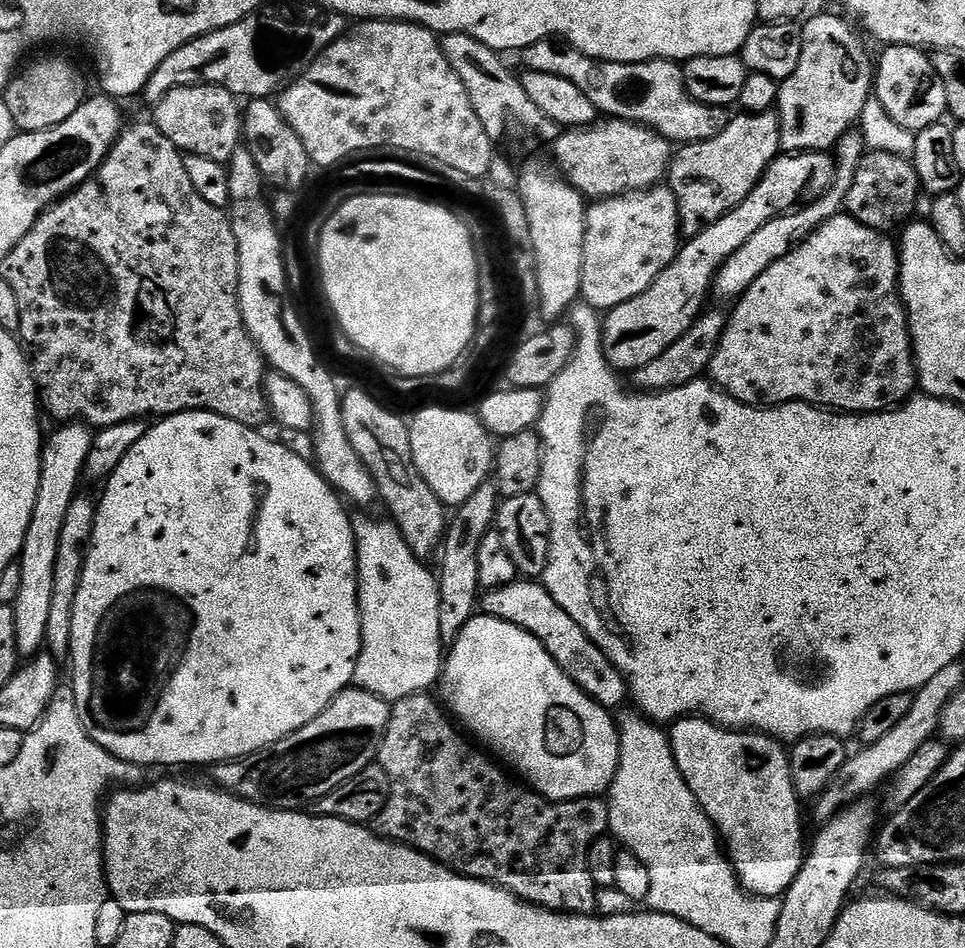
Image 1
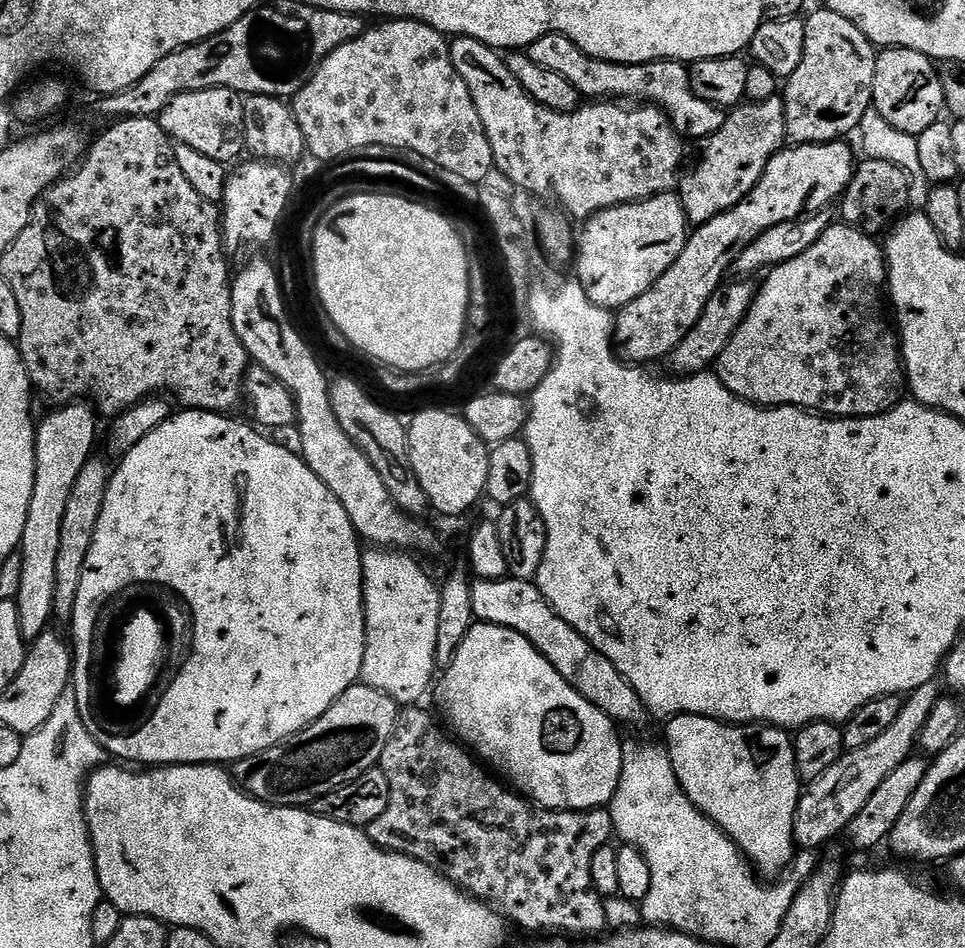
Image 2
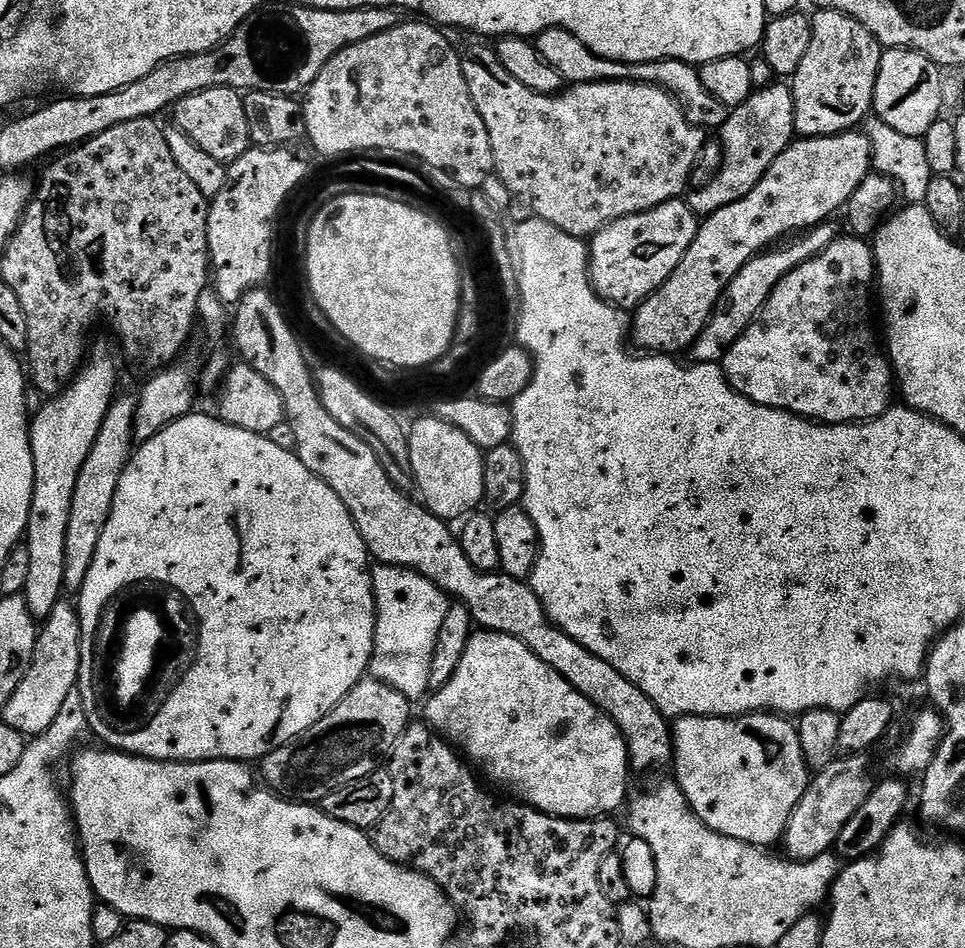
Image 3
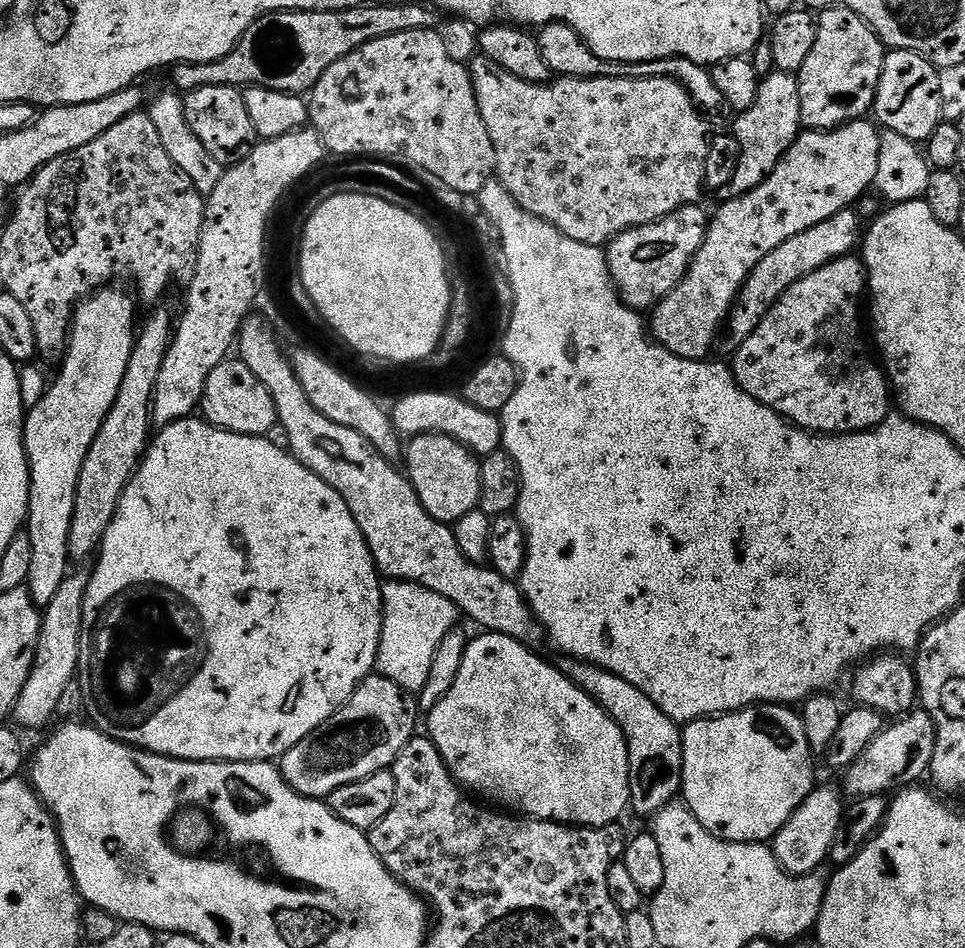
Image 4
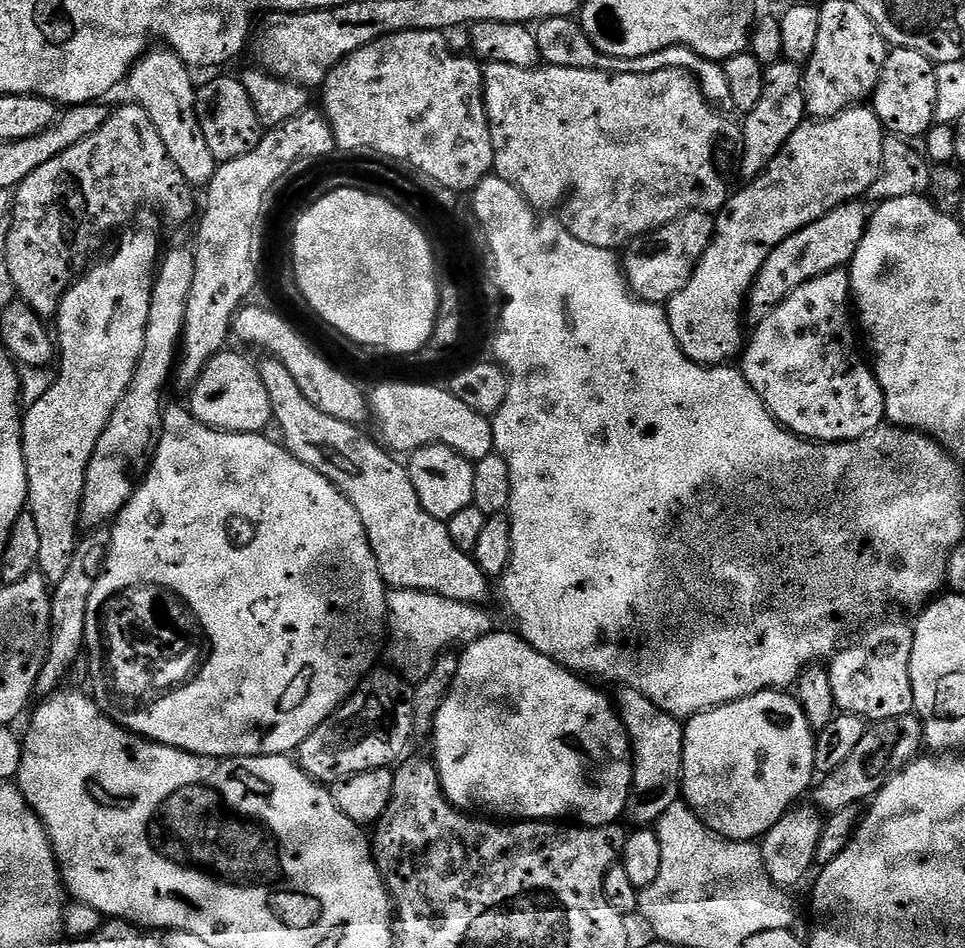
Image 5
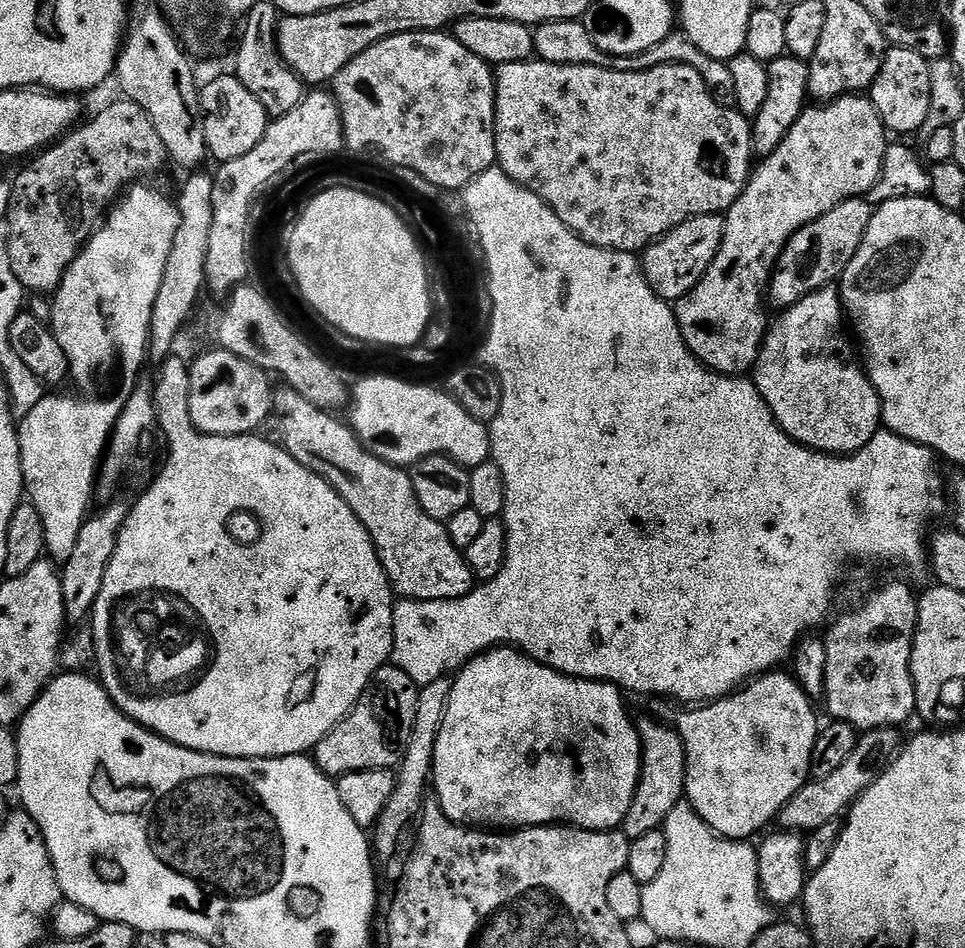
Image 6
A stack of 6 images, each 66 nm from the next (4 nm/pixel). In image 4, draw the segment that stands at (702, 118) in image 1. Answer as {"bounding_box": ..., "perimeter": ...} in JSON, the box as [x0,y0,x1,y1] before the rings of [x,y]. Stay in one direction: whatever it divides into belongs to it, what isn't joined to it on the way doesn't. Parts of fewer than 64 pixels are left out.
{"bounding_box":[536,24,730,117],"perimeter":[[[545,24],[539,29],[536,36],[538,46],[542,50],[542,58],[546,58],[546,66],[557,77],[565,76],[625,76],[626,78],[650,78],[651,76],[665,76],[674,78],[687,89],[690,98],[696,107],[704,113],[705,117],[729,115],[730,109],[722,90],[714,84],[711,71],[705,65],[687,60],[684,56],[675,56],[669,60],[655,60],[654,62],[642,62],[641,64],[615,64],[609,60],[598,58],[590,50],[590,46],[568,24]]]}

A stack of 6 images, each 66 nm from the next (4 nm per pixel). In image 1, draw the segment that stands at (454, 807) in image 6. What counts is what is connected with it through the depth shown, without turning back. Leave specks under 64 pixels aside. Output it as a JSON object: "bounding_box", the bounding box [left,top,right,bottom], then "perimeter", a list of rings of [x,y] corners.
{"bounding_box":[438,614,620,802],"perimeter":[[[477,614],[472,617],[470,622],[466,622],[466,626],[458,634],[458,638],[455,644],[451,645],[449,652],[452,653],[450,653],[449,656],[447,653],[446,659],[442,664],[442,675],[438,681],[438,692],[444,695],[445,701],[443,700],[443,703],[447,705],[449,709],[452,707],[453,710],[456,711],[457,717],[455,716],[455,719],[459,721],[461,725],[464,723],[465,726],[477,736],[475,739],[479,741],[481,745],[489,744],[502,759],[509,760],[509,762],[524,775],[525,781],[523,780],[523,783],[525,785],[531,786],[539,795],[553,802],[581,800],[587,796],[600,798],[607,793],[616,777],[618,758],[620,757],[620,730],[617,721],[609,709],[591,700],[591,698],[560,669],[558,662],[554,662],[554,658],[550,658],[546,646],[542,646],[542,642],[538,642],[538,638],[534,638],[529,632],[522,630],[518,626],[514,626],[510,622],[502,622],[493,616]]]}

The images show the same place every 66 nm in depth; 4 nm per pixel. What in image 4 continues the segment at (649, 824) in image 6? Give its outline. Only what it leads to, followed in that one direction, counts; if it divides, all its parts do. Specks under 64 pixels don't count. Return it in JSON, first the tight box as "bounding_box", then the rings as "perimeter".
{"bounding_box":[558,658,682,818],"perimeter":[[[564,658],[558,667],[569,680],[582,689],[598,706],[602,706],[610,714],[610,718],[622,730],[628,743],[628,777],[630,778],[631,811],[640,816],[651,818],[671,803],[682,792],[682,738],[681,725],[670,719],[638,686],[626,682],[626,678],[618,678],[610,670],[597,664],[588,664],[584,660]]]}

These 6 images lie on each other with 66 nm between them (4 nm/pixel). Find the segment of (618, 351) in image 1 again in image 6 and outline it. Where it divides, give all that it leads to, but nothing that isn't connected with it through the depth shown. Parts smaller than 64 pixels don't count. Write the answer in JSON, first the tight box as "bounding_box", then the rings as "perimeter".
{"bounding_box":[675,95,889,377],"perimeter":[[[867,95],[840,96],[819,106],[805,107],[798,122],[790,126],[790,134],[782,138],[782,146],[759,161],[758,167],[748,177],[748,185],[742,190],[738,202],[728,208],[724,216],[722,246],[698,286],[675,301],[676,321],[682,330],[682,338],[700,363],[724,376],[743,377],[751,373],[764,336],[768,333],[770,315],[766,307],[766,293],[782,250],[798,229],[822,218],[822,214],[834,210],[834,206],[855,196],[867,197],[880,180],[889,145],[889,133]]]}

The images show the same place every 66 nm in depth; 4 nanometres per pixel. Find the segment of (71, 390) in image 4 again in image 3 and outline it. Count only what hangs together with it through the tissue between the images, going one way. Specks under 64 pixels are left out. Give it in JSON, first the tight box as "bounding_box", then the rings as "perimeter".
{"bounding_box":[22,344,117,622],"perimeter":[[[100,344],[93,352],[91,349],[90,358],[85,359],[71,384],[60,395],[44,402],[40,413],[37,416],[35,413],[31,417],[34,494],[26,533],[26,547],[30,550],[30,575],[26,578],[22,595],[30,614],[35,616],[37,621],[43,622],[50,614],[50,610],[54,610],[56,603],[62,599],[66,566],[66,522],[70,522],[70,502],[74,502],[74,486],[78,483],[78,470],[82,470],[82,462],[86,462],[86,454],[90,454],[90,446],[94,446],[94,438],[98,438],[98,430],[102,430],[102,422],[117,392],[116,360],[112,357],[111,350],[106,345]]]}

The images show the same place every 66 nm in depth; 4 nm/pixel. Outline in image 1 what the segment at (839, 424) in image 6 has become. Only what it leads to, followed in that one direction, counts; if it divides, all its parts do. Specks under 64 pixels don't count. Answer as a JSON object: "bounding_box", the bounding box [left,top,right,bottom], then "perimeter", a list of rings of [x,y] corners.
{"bounding_box":[711,214,917,414],"perimeter":[[[841,214],[822,222],[814,234],[797,244],[786,258],[778,258],[770,270],[762,270],[758,278],[735,301],[733,312],[728,316],[728,325],[722,342],[712,359],[711,379],[721,392],[727,392],[738,402],[753,406],[775,406],[803,402],[845,414],[887,412],[907,401],[917,391],[916,357],[912,355],[912,335],[908,332],[908,312],[900,298],[900,254],[898,244],[891,235],[875,232],[870,226],[862,226],[853,216]]]}

